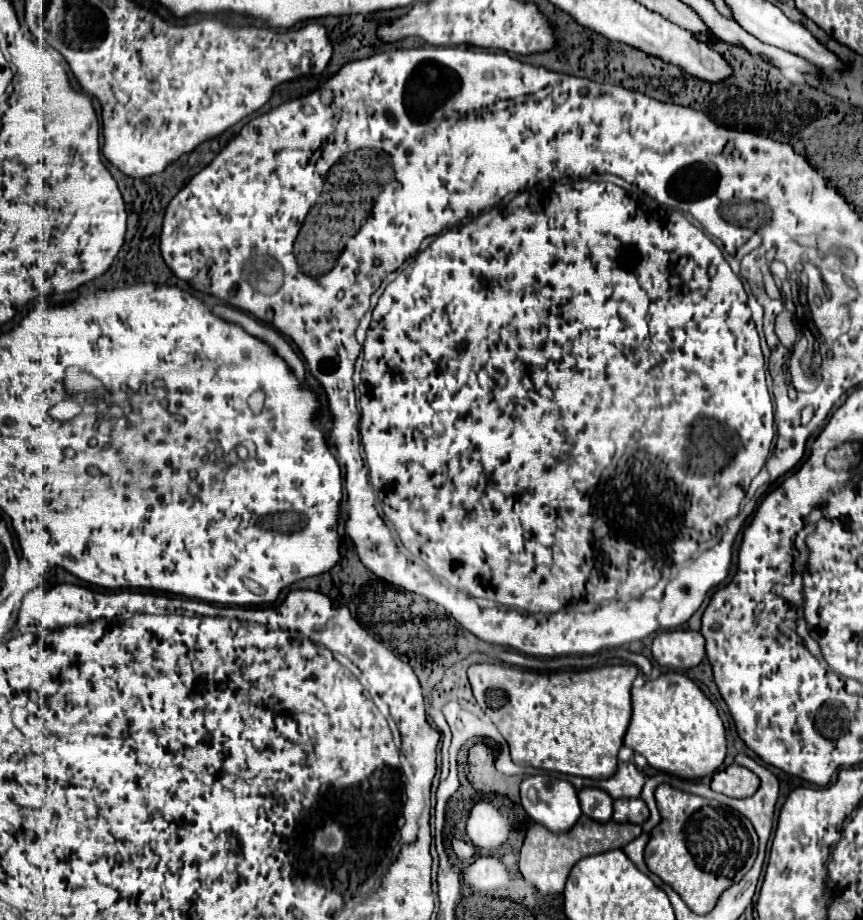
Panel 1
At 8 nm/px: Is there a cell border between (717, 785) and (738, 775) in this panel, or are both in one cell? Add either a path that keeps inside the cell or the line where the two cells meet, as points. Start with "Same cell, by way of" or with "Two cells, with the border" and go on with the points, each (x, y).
Same cell, by way of (717, 782)

